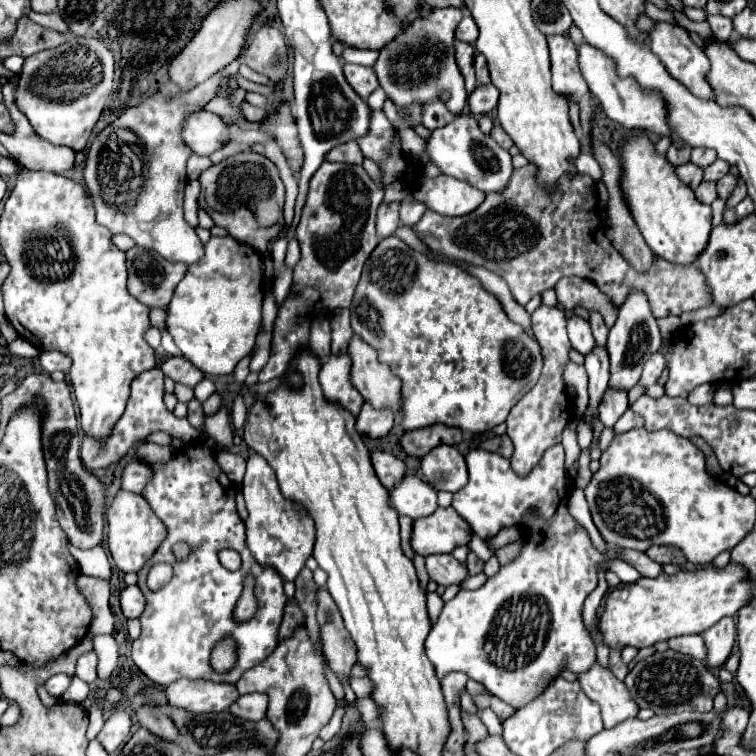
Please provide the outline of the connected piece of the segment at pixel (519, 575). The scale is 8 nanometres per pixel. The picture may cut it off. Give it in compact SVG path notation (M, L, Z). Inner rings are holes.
M561 444L551 446L527 476L513 472L511 462L501 454L487 452L483 448L471 450L465 460L469 468L469 482L465 488L455 492L451 504L453 510L463 516L471 528L473 524L477 524L477 534L485 542L489 542L489 538L495 536L501 528L513 526L503 522L521 524L525 544L521 548L521 554L509 566L501 566L501 570L495 576L487 578L487 582L479 590L461 590L451 602L445 604L437 624L427 636L427 658L433 662L439 680L443 680L451 672L465 672L469 678L477 680L491 694L499 696L503 702L517 710L539 696L563 668L581 674L595 664L595 644L583 624L581 610L585 598L597 588L597 574L599 566L605 564L605 554L601 554L593 546L587 530L569 514L569 496L573 484L565 472L565 450Z

